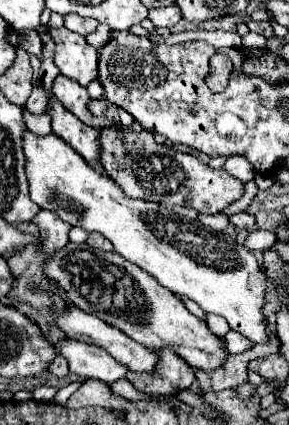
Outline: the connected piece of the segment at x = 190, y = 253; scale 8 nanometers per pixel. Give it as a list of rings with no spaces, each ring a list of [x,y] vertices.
[[[25,129],[23,153],[33,203],[41,209],[55,211],[75,227],[105,235],[127,261],[145,269],[169,291],[193,299],[205,313],[225,317],[231,329],[253,343],[271,339],[273,333],[263,315],[265,273],[259,269],[251,249],[233,241],[231,235],[213,231],[197,219],[189,221],[159,203],[125,197],[109,177],[93,169],[55,133],[35,135]]]

